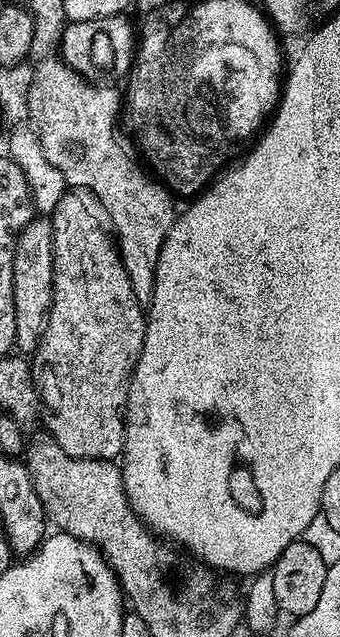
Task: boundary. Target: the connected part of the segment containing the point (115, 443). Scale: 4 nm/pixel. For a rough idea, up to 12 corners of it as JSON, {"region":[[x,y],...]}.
{"region":[[77,194],[31,367],[47,432],[116,461],[143,305]]}

